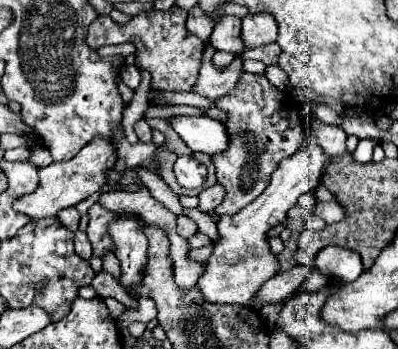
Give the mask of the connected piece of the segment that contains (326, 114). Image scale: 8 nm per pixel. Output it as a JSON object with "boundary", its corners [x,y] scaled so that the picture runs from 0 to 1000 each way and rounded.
{"boundary":[[[789,298],[786,321],[794,338],[819,355],[852,361],[859,350],[854,330],[814,298]]]}

